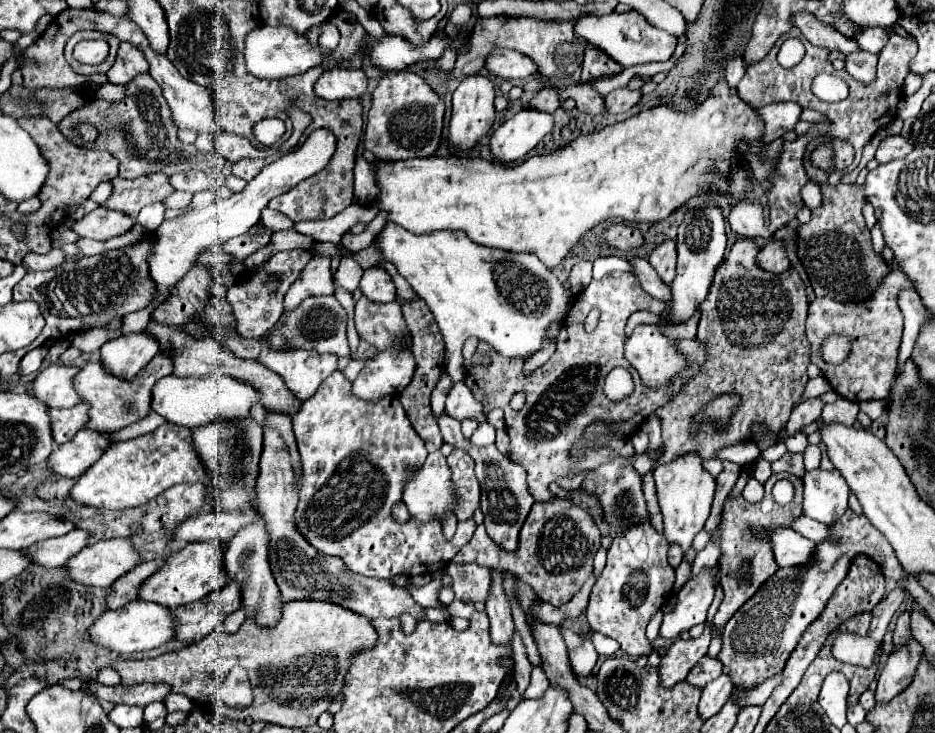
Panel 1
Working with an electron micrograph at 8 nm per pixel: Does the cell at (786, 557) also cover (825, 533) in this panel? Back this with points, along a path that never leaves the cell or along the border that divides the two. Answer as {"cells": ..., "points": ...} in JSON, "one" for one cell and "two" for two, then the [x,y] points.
{"cells":"two","points":[[791,527],[795,532],[801,534],[801,536],[804,536],[805,538],[808,538],[809,540],[812,540],[813,542],[817,543]]}

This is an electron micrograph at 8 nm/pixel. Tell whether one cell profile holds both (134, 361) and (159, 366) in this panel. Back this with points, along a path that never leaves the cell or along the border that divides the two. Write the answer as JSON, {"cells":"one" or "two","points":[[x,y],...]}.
{"cells":"two","points":[[110,374],[112,377],[120,376],[124,381],[135,381],[135,378],[138,378],[143,368],[146,368],[147,364],[160,352]]}

